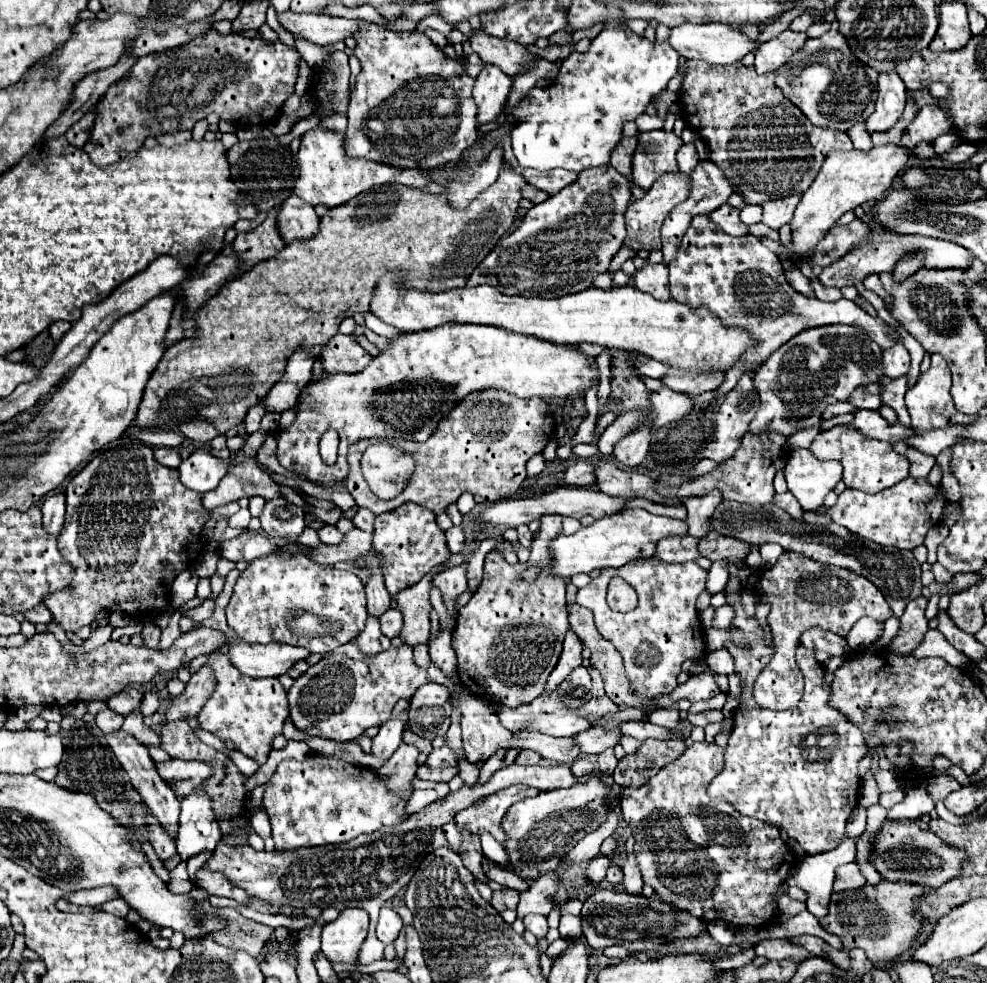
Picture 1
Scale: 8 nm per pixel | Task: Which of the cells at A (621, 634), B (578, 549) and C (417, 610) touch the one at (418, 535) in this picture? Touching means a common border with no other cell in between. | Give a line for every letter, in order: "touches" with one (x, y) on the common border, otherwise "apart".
A: apart
B: apart
C: touches (411, 584)

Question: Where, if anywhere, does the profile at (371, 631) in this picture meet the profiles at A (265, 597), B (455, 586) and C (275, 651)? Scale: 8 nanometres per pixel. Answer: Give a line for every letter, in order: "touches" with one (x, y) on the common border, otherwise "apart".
A: touches (362, 629)
B: apart
C: apart

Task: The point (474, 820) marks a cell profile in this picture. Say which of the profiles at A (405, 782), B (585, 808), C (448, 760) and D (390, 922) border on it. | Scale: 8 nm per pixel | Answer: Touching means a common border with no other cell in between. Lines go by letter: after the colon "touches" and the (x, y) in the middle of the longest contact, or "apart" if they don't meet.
A: apart
B: touches (508, 809)
C: apart
D: apart

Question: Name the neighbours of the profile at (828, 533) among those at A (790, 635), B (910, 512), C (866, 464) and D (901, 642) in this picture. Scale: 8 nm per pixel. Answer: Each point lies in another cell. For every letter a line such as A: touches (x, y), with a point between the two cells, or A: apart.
A: touches (848, 570)
B: touches (868, 539)
C: apart
D: touches (908, 602)

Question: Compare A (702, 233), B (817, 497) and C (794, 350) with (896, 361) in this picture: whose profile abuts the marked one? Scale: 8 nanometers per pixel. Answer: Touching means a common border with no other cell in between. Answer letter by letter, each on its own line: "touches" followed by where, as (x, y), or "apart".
A: touches (890, 347)
B: apart
C: touches (882, 363)

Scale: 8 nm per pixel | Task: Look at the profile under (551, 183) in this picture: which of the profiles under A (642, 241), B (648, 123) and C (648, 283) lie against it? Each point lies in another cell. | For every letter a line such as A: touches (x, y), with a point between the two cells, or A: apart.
A: apart
B: apart
C: apart

